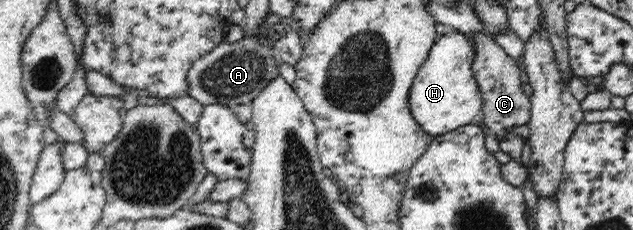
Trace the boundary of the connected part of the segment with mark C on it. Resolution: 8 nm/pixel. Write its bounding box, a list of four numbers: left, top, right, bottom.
[469,33,531,138]

